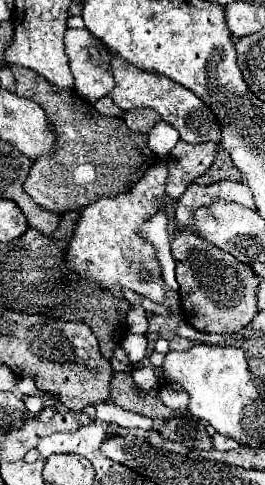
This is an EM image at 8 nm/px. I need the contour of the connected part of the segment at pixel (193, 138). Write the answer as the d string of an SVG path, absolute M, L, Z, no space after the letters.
M112 50L110 52L110 68L116 80L114 90L110 92L112 102L122 108L122 110L132 110L132 108L152 108L156 110L164 122L168 122L172 128L178 130L180 140L188 144L202 144L202 142L214 142L220 146L220 126L214 116L214 112L190 90L184 86L176 84L174 80L160 76L160 74L150 74L146 70L138 70L126 62L122 62Z

